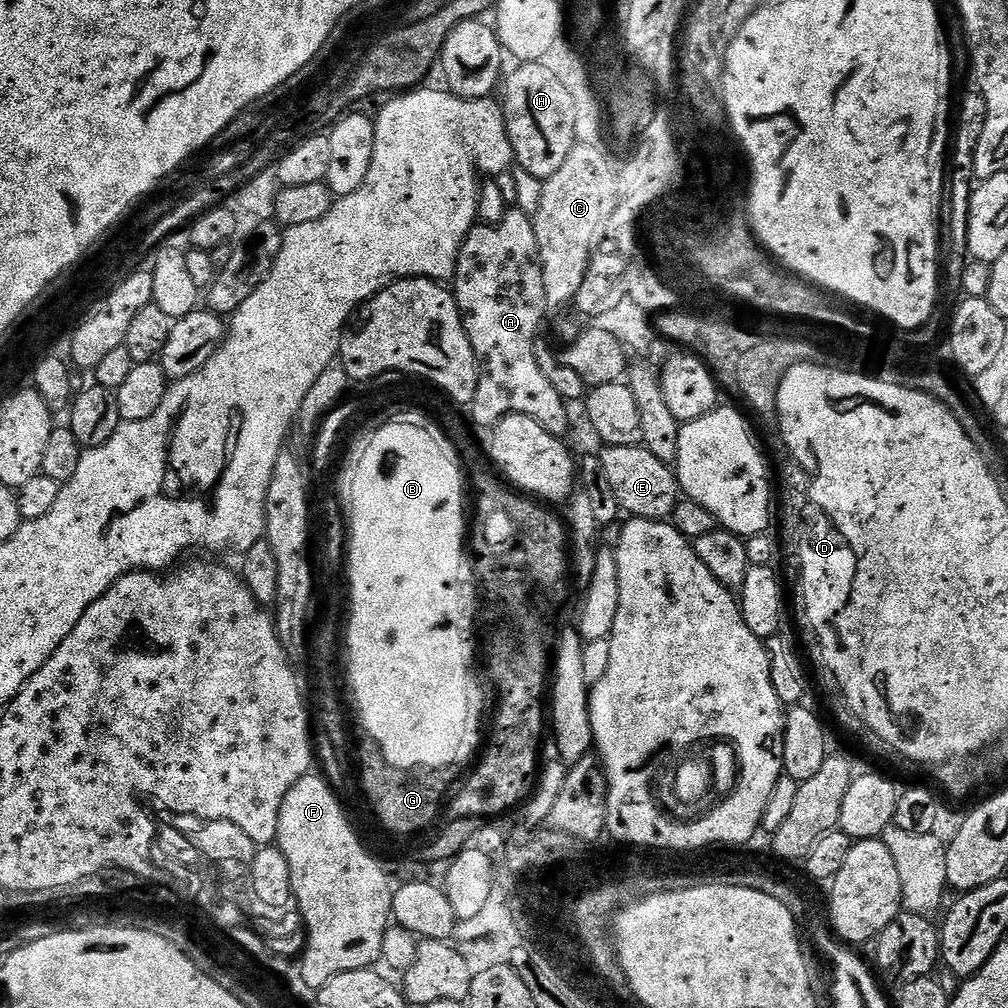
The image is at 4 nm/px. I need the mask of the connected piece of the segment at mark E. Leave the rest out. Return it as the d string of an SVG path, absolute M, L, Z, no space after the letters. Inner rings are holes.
M608 446L603 451L598 456L601 472L606 476L621 509L629 517L638 520L667 521L678 499L675 471L654 458L654 454L650 454L650 450L643 446Z

